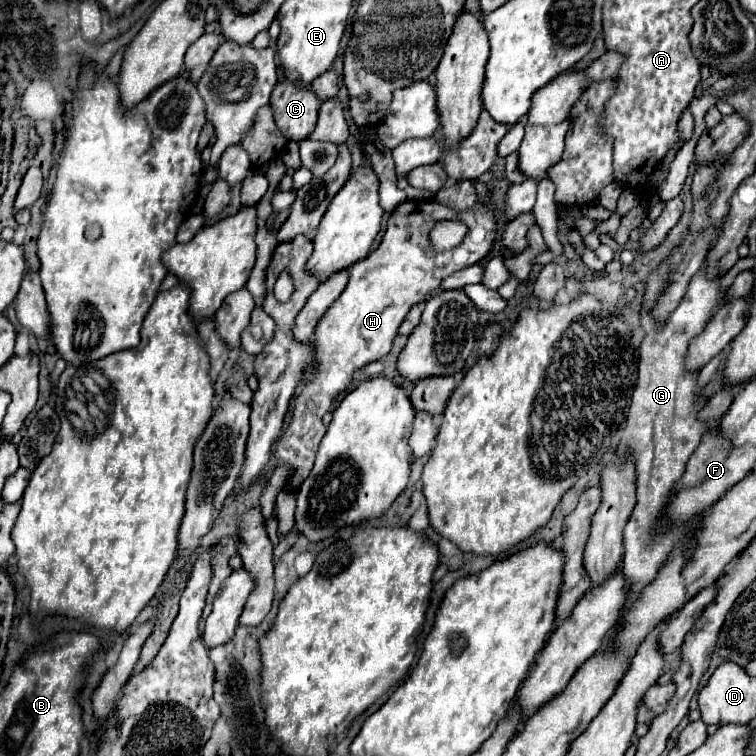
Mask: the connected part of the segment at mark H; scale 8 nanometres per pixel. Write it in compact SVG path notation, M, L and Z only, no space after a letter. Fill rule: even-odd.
M406 200L390 214L386 234L380 246L364 260L350 266L350 276L344 292L326 310L314 330L312 344L318 374L296 394L292 420L274 450L278 466L288 466L290 470L286 482L292 492L300 488L300 484L308 478L312 470L316 448L326 432L322 416L332 408L334 398L350 388L354 372L386 356L408 310L416 302L428 300L446 276L480 262L492 248L494 238L496 220L488 204L478 204L476 210L456 212L434 200ZM446 216L458 216L458 220L468 226L468 232L456 248L446 252L434 252L428 244L428 236L432 232L432 226L446 220Z

